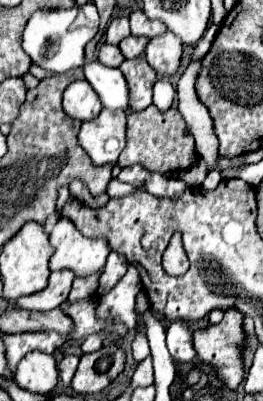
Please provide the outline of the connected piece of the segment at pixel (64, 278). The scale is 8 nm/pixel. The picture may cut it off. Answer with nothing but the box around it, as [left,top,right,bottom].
[16,271,72,311]

